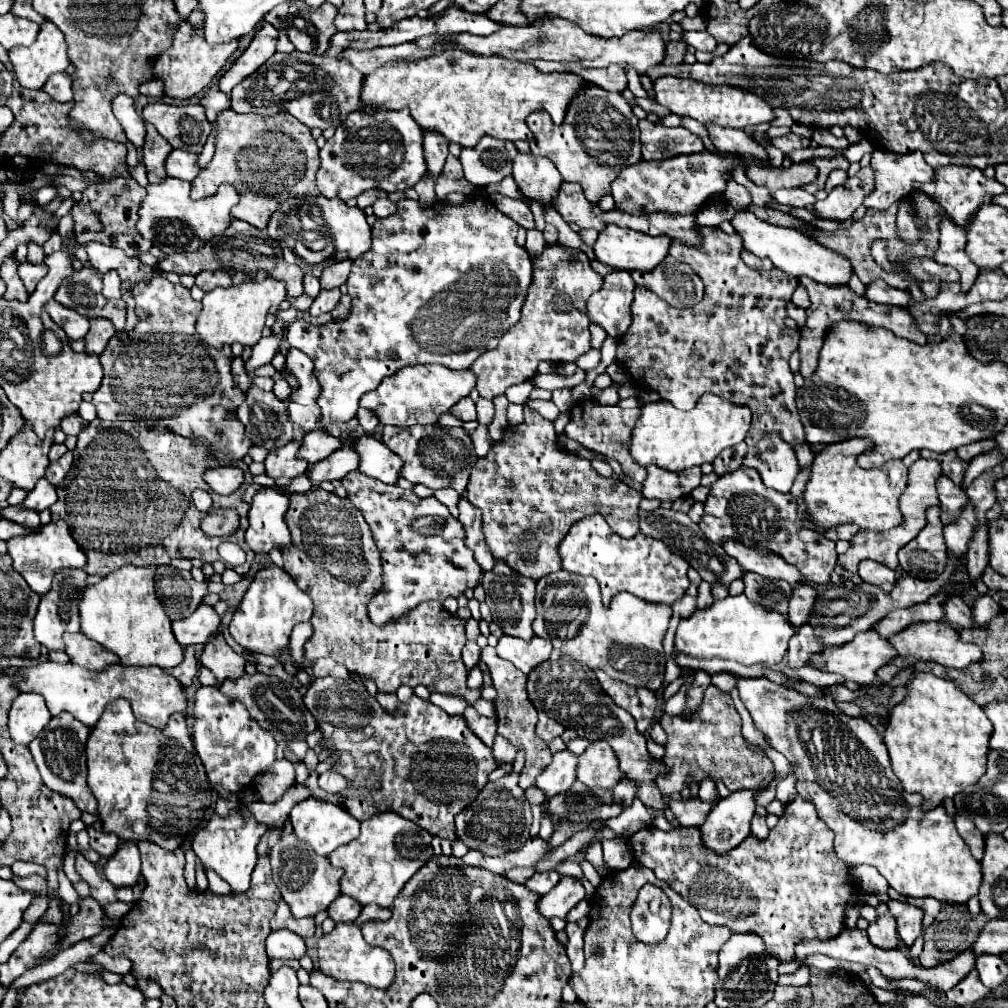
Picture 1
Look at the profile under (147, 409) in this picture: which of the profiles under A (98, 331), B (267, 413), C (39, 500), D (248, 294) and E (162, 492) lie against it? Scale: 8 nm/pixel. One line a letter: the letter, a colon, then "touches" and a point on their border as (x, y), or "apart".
A: touches (107, 344)
B: touches (241, 422)
C: apart
D: touches (198, 333)
E: touches (152, 426)

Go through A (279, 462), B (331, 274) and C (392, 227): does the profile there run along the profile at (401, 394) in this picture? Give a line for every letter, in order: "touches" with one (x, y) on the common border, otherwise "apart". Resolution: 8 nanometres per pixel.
A: apart
B: apart
C: touches (412, 365)

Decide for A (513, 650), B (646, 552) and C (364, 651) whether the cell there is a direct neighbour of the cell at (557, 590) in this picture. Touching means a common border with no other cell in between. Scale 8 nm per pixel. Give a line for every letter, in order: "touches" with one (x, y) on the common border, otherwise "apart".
A: touches (545, 638)
B: touches (616, 593)
C: apart

